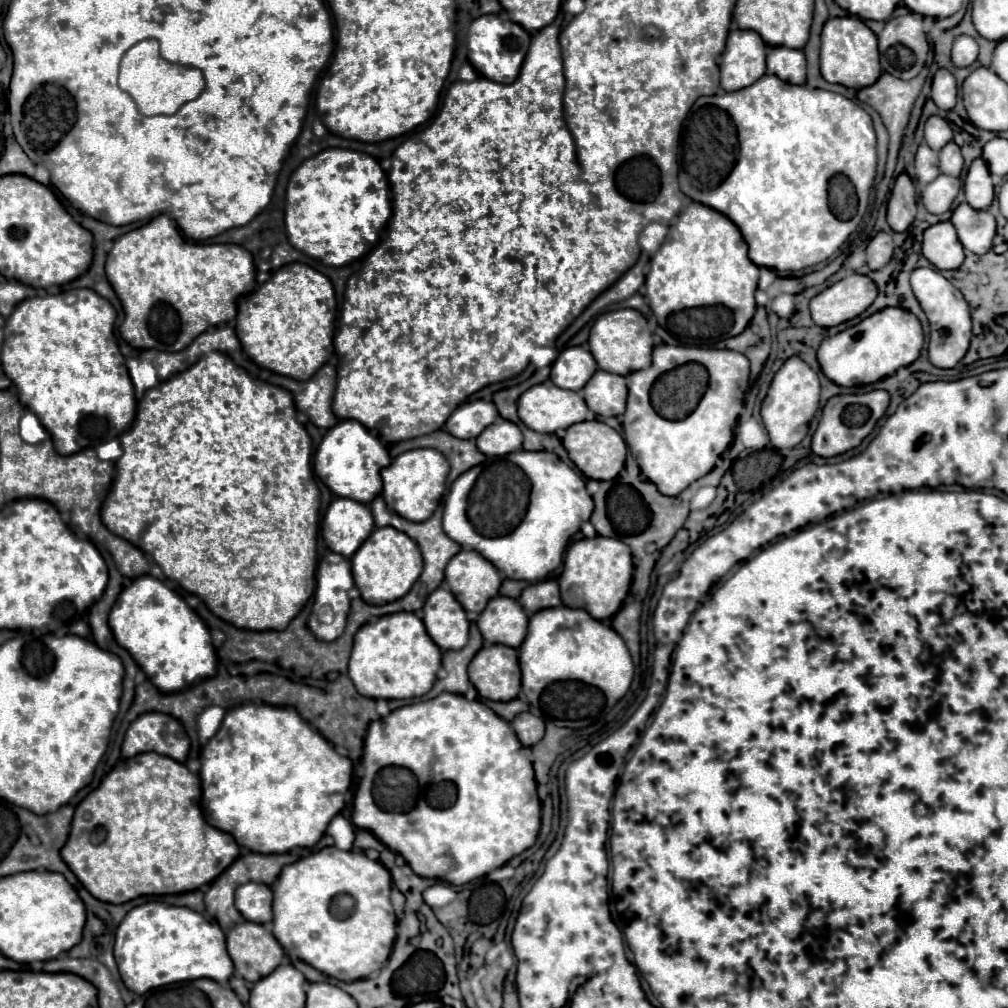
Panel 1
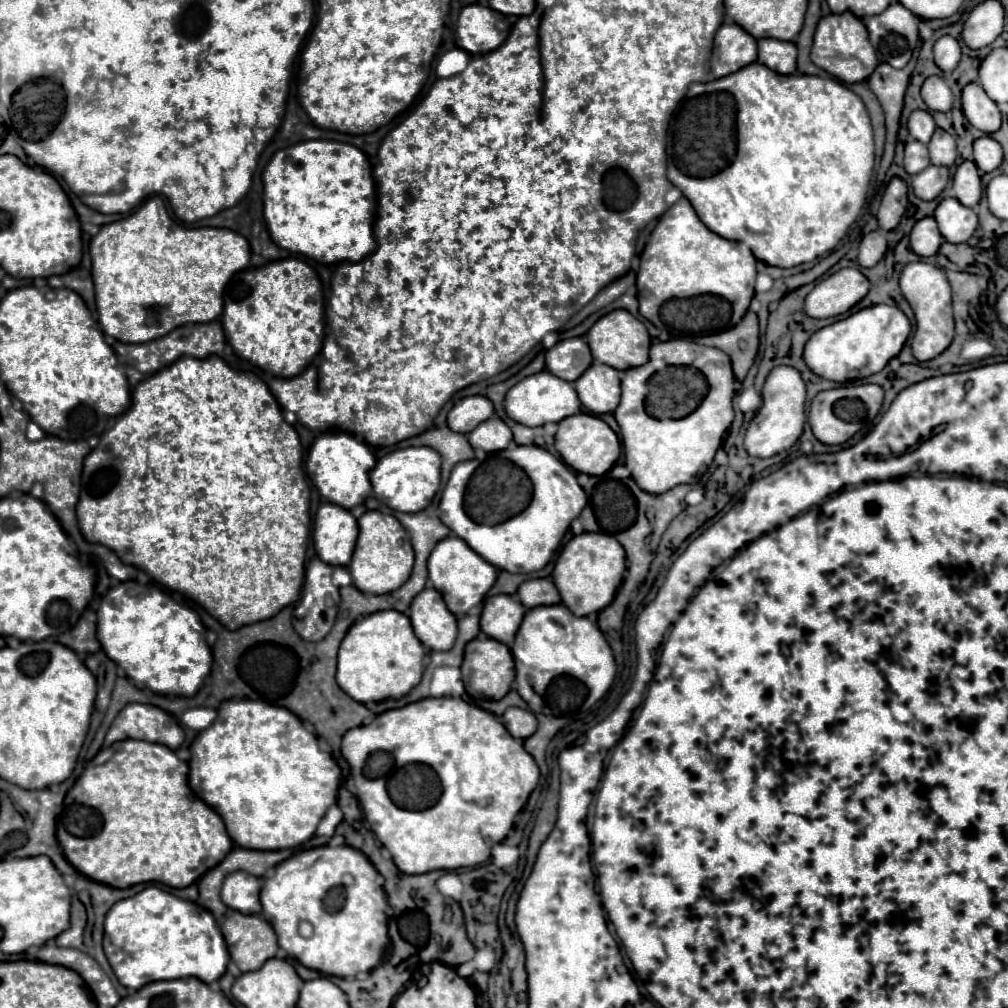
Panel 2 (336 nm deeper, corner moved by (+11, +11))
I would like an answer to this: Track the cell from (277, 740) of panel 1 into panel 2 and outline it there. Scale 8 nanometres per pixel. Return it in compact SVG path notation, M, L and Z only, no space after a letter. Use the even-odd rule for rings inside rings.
M227 699L217 709L217 719L191 743L189 785L227 827L229 837L247 849L277 851L303 845L317 829L325 811L335 805L341 769L335 759L321 749L317 735L305 729L303 721L285 707L251 699Z

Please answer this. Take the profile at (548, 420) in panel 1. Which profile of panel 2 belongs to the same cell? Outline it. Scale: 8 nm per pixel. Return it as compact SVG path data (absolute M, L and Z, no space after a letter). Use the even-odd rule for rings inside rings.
M539 371L535 375L529 375L525 377L523 381L519 381L517 385L513 385L509 391L507 391L507 397L505 397L505 411L507 415L521 423L521 425L527 425L527 427L539 427L539 425L545 425L549 421L561 421L569 415L575 415L581 411L581 401L575 393L575 387L569 383L569 381L563 381L555 375L551 375L549 371Z

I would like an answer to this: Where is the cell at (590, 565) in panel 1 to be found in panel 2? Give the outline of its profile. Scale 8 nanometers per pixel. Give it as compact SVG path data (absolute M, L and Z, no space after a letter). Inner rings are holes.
M581 533L565 543L553 569L553 581L561 593L563 605L575 615L599 613L607 607L625 573L625 549L621 543L605 533Z

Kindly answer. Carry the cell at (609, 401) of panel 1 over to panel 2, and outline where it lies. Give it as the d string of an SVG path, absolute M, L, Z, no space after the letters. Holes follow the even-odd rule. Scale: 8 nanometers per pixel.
M595 361L575 381L575 391L587 411L591 411L595 415L613 413L615 407L619 405L619 397L621 397L619 371Z

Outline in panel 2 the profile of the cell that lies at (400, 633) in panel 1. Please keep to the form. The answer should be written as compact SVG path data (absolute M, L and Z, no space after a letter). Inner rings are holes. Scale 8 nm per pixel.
M377 611L377 613L361 617L347 631L347 635L339 647L336 681L349 697L353 697L359 703L381 701L381 699L389 699L389 697L397 699L397 697L403 697L405 693L409 693L421 681L423 657L425 657L425 649L419 643L419 639L415 639L415 633L411 631L411 621L407 619L407 615L403 615L399 611Z

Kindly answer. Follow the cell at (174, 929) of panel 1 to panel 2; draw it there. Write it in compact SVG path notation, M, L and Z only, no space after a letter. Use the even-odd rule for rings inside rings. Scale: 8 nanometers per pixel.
M145 887L141 893L129 899L121 899L119 903L115 903L115 907L111 907L105 919L103 947L119 983L129 989L139 989L159 979L181 979L181 977L197 977L203 983L213 983L227 971L229 963L229 951L213 915L201 905L179 899L159 887Z

